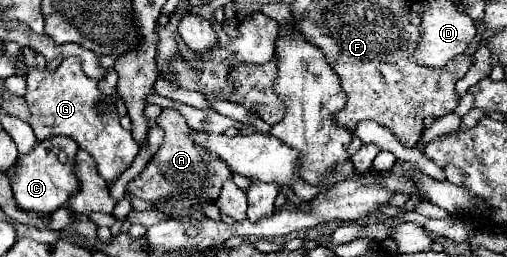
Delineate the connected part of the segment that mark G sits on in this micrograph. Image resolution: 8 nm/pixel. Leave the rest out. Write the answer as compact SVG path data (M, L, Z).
M27 46L23 48L23 58L27 64L25 102L31 112L29 124L37 140L51 136L73 138L79 148L91 154L91 158L97 162L99 176L107 182L107 186L111 186L131 166L139 152L139 144L133 140L131 132L123 130L119 124L115 102L99 90L97 80L91 80L83 74L77 58L65 58L55 72L39 72L35 66L35 52Z

